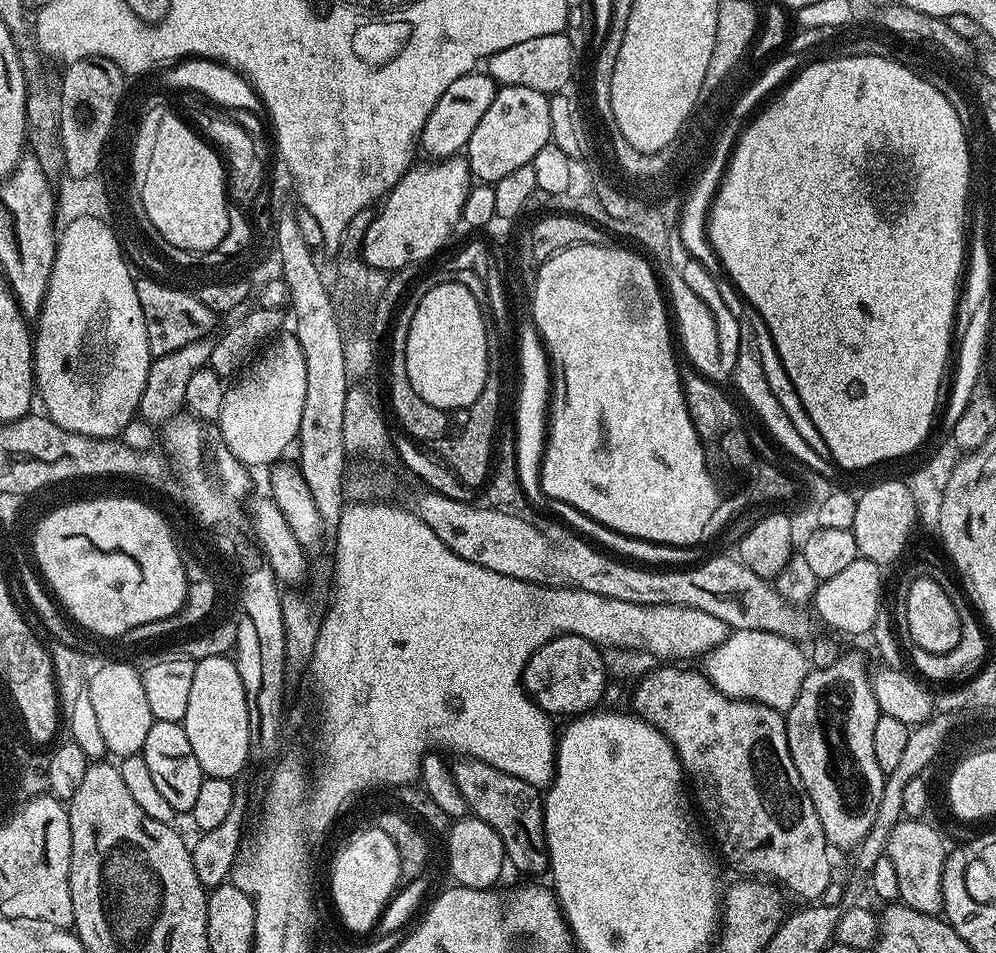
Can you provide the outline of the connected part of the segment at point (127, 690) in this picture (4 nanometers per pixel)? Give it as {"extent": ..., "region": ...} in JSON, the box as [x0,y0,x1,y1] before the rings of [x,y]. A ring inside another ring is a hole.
{"extent":[88,663,153,758],"region":[[[131,663],[128,664],[104,664],[97,672],[91,673],[88,682],[88,700],[94,705],[95,716],[98,718],[99,729],[102,730],[103,741],[107,751],[112,756],[113,754],[116,755],[116,758],[143,753],[146,734],[153,722],[150,705],[146,699],[146,689],[142,686],[141,669]]]}

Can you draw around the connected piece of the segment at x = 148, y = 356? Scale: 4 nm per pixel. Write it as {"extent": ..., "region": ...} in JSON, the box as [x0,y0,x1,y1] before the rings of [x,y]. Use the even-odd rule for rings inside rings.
{"extent":[32,214,153,439],"region":[[[89,214],[76,218],[63,225],[56,241],[56,257],[50,274],[50,282],[46,286],[46,298],[42,302],[40,315],[34,320],[34,339],[32,341],[32,379],[34,381],[34,392],[44,403],[43,411],[58,426],[66,431],[89,436],[90,438],[110,439],[119,437],[120,431],[133,419],[137,419],[140,408],[142,390],[146,390],[146,378],[150,374],[150,366],[153,362],[150,342],[146,338],[146,318],[142,318],[142,306],[138,303],[138,292],[136,282],[129,280],[128,272],[124,272],[127,263],[126,253],[122,248],[116,252],[116,244],[112,244],[112,236],[108,236],[108,228],[98,223],[95,214]]]}

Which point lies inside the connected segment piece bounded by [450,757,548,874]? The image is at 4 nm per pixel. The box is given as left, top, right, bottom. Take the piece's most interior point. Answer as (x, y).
(511, 806)

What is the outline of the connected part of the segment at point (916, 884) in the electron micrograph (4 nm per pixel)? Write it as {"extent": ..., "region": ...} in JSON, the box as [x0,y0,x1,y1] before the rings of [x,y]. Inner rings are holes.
{"extent":[886,818,946,916],"region":[[[904,818],[894,826],[890,834],[886,855],[894,862],[894,871],[898,874],[899,903],[910,906],[922,914],[940,916],[944,911],[942,902],[942,870],[946,847],[944,840],[920,818]]]}

